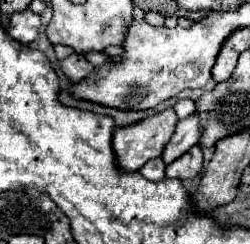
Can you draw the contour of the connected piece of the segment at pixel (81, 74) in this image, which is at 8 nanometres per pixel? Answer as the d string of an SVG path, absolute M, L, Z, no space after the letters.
M71 54L69 58L61 60L61 68L63 68L65 76L71 78L73 82L85 80L95 70L95 66L85 56L81 56L81 54Z

